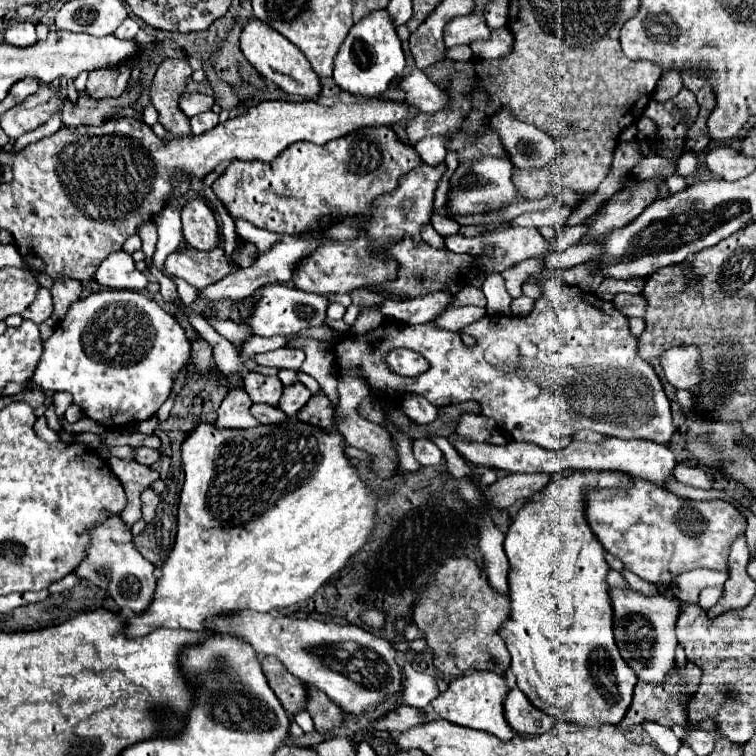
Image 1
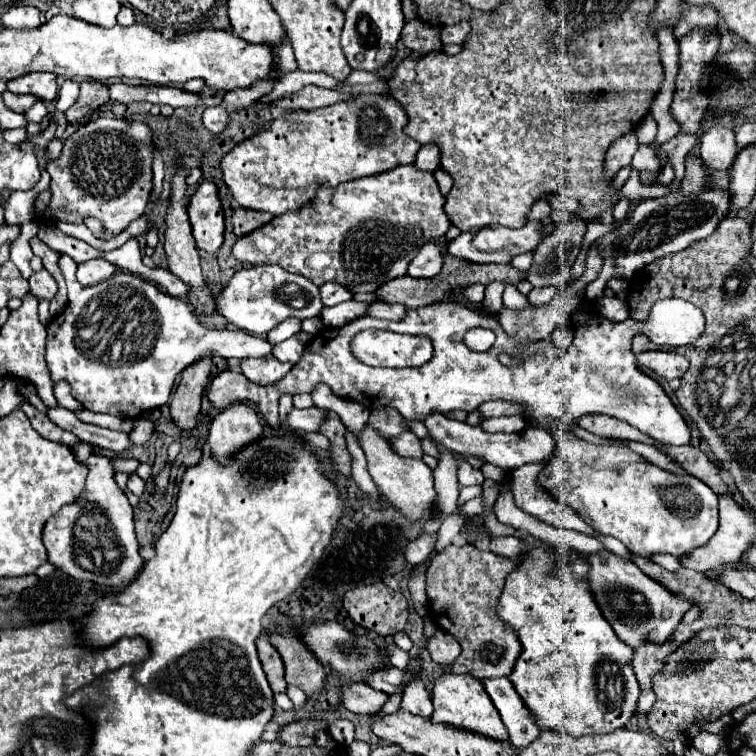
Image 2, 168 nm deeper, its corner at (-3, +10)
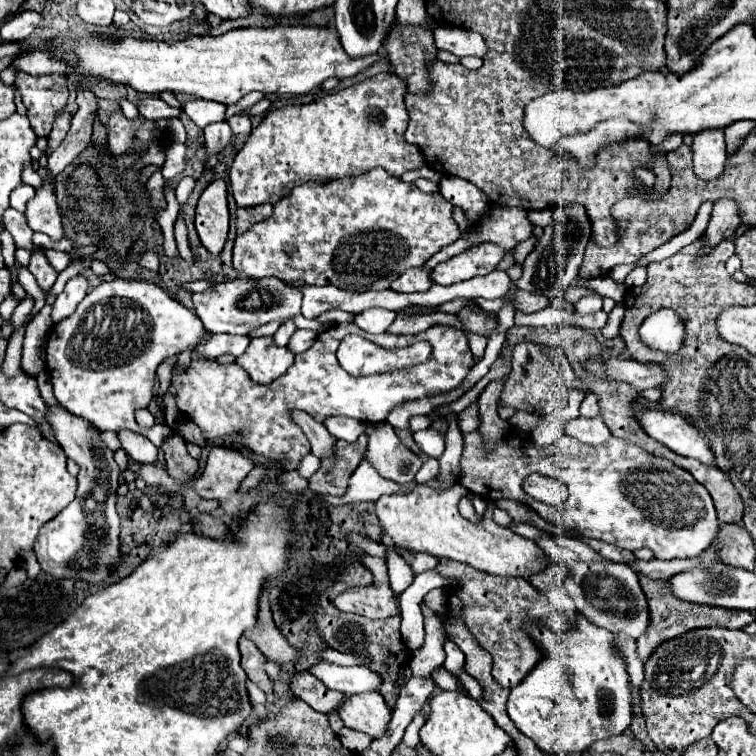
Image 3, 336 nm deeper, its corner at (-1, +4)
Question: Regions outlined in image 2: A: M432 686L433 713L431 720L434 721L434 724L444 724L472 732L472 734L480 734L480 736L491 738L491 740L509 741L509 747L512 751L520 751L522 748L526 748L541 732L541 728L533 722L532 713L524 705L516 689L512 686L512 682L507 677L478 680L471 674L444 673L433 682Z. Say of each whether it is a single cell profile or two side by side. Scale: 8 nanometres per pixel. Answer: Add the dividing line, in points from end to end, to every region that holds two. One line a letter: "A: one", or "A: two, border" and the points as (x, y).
A: two, border (481, 680), (485, 693), (498, 712), (501, 722), (507, 731), (507, 740)

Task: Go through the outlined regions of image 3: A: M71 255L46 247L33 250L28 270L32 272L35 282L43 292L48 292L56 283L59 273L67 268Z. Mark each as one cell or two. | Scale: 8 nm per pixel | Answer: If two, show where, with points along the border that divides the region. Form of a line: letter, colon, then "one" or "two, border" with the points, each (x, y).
A: two, border (42, 249), (45, 259), (58, 273)

